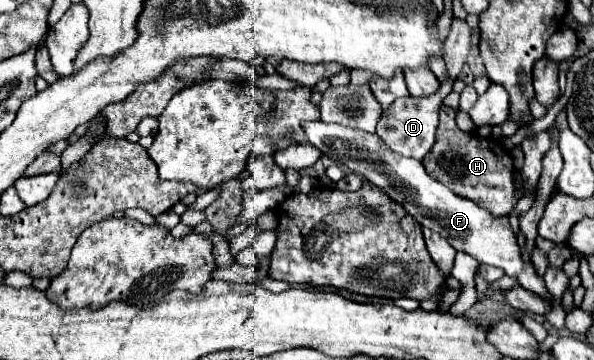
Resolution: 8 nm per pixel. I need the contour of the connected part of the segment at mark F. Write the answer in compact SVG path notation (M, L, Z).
M322 120L304 124L304 132L310 144L316 146L324 156L332 158L336 164L346 164L346 172L352 172L362 180L378 186L386 196L400 204L420 226L426 226L446 238L454 250L466 252L482 264L502 268L508 276L516 278L522 288L538 294L548 304L554 304L552 294L544 284L544 278L536 274L532 264L522 260L522 252L516 244L516 236L512 232L508 216L492 216L488 210L480 208L472 200L454 194L438 180L432 180L424 170L422 162L396 154L376 134L360 132L358 128L348 128L340 124L324 124Z

